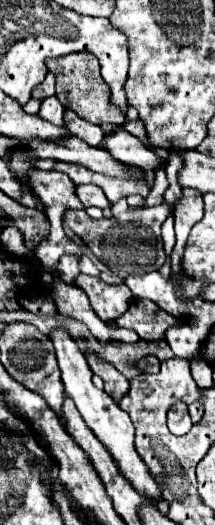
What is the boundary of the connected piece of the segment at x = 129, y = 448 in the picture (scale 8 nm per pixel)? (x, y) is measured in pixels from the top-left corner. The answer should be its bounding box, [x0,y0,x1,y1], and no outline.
[51,329,163,501]

